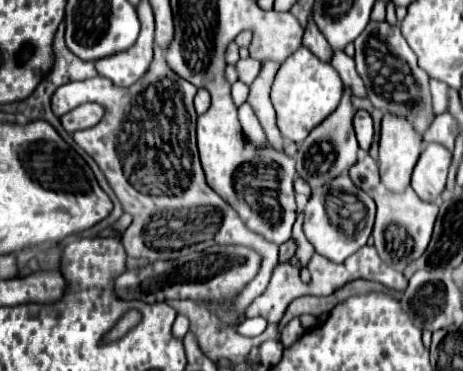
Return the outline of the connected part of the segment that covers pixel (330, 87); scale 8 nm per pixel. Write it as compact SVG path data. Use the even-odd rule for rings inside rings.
M301 45L275 75L271 87L271 103L277 111L277 127L283 137L301 143L313 127L317 127L329 113L333 113L343 95L343 81L331 63L317 59L305 45Z

